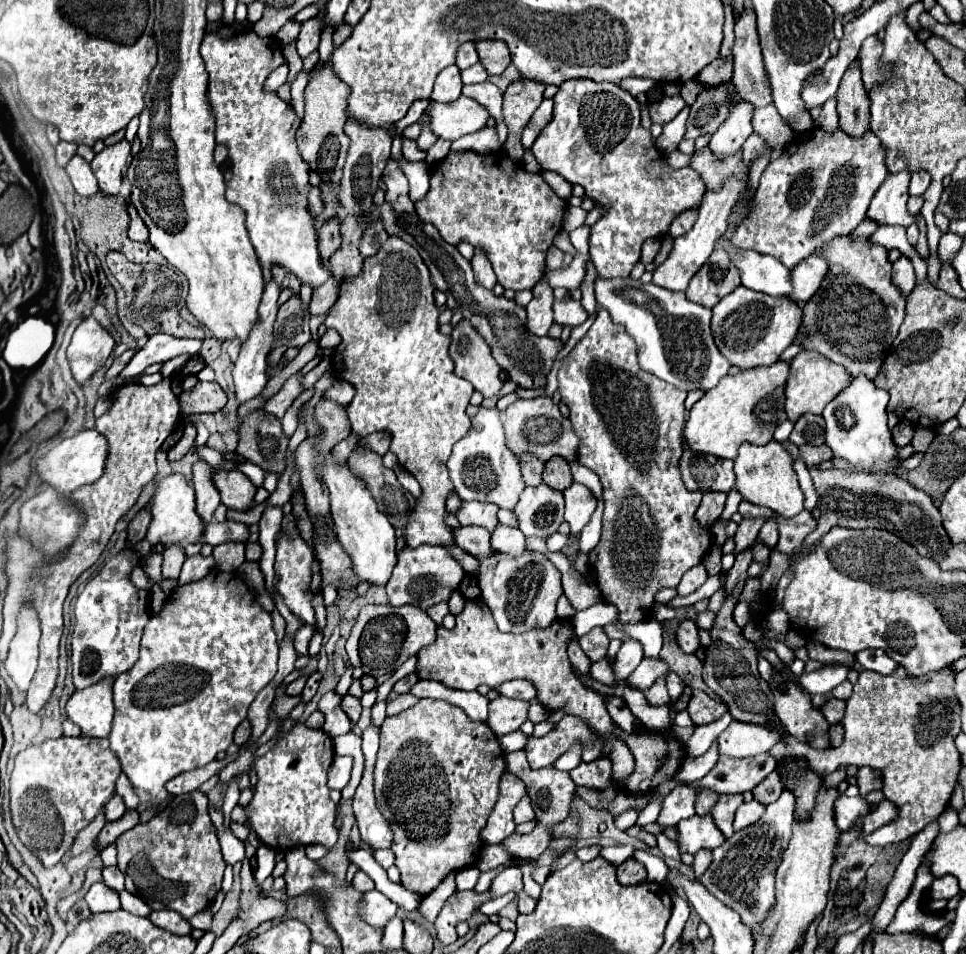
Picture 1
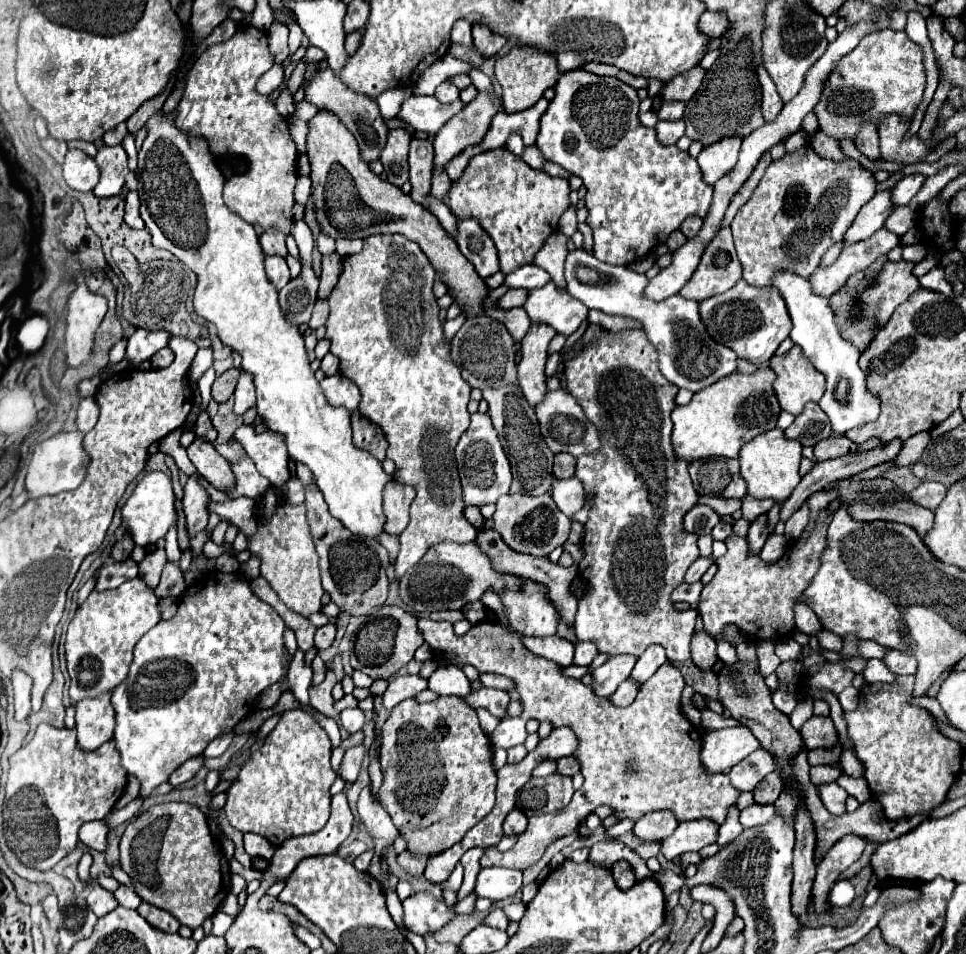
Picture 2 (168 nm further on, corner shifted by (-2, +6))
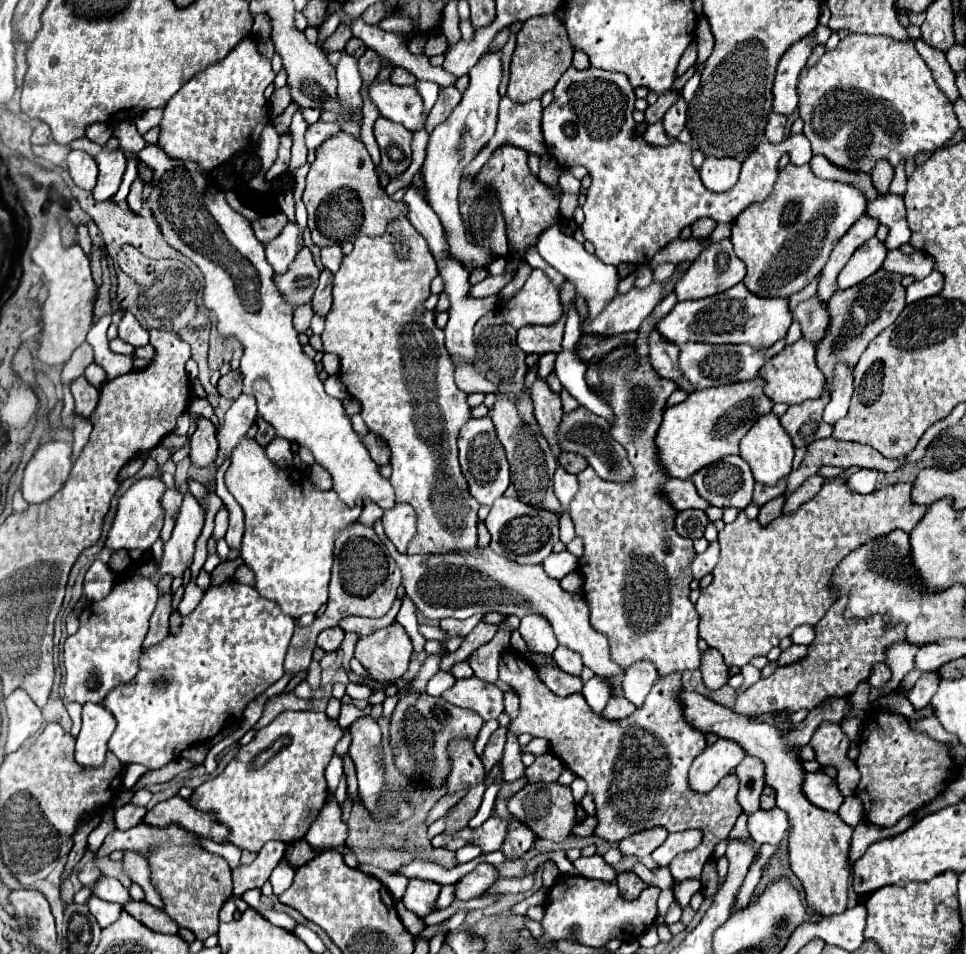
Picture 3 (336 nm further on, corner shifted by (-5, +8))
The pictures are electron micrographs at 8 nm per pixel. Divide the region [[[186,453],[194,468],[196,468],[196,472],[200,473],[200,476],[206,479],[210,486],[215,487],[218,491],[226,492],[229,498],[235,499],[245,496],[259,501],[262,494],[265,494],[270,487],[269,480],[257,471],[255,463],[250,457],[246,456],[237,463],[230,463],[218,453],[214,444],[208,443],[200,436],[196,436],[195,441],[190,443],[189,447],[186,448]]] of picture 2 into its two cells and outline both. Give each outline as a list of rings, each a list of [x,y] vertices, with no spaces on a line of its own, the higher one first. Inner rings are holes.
[[[196,436],[195,441],[186,448],[186,453],[196,472],[200,473],[210,486],[224,492],[235,487],[236,478],[232,463],[218,453],[214,444]]]
[[[246,456],[237,463],[232,463],[232,471],[236,478],[235,487],[226,492],[229,498],[245,496],[260,500],[270,487],[269,480],[257,471],[255,463]]]

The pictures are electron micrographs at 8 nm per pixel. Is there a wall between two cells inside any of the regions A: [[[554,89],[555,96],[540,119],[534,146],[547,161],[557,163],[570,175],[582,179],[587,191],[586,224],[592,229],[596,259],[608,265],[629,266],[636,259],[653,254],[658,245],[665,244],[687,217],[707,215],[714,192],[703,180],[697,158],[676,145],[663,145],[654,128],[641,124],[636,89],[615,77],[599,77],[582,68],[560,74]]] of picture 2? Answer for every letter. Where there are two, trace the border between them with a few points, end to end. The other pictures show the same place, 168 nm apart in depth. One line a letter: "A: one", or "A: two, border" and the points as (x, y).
A: one

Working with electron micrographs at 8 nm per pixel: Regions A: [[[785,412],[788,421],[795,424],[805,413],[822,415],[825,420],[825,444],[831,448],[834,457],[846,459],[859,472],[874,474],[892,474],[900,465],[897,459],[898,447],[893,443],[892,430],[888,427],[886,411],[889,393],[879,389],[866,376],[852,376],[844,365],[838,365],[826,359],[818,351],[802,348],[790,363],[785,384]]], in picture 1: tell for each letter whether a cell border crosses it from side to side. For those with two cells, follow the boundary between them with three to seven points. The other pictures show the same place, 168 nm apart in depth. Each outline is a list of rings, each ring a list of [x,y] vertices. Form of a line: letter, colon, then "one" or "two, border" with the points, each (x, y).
A: two, border (851, 375), (844, 389), (820, 413)

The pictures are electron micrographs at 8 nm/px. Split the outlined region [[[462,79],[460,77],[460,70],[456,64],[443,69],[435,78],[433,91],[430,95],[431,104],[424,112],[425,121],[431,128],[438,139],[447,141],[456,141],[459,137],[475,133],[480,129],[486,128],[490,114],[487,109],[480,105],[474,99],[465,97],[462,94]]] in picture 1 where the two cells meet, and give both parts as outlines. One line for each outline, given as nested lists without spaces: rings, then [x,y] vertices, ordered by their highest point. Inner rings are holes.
[[[456,64],[443,69],[435,78],[431,102],[451,103],[462,95],[462,79]]]
[[[463,94],[451,103],[431,102],[428,106],[424,117],[431,132],[451,142],[486,128],[490,117],[483,105]]]

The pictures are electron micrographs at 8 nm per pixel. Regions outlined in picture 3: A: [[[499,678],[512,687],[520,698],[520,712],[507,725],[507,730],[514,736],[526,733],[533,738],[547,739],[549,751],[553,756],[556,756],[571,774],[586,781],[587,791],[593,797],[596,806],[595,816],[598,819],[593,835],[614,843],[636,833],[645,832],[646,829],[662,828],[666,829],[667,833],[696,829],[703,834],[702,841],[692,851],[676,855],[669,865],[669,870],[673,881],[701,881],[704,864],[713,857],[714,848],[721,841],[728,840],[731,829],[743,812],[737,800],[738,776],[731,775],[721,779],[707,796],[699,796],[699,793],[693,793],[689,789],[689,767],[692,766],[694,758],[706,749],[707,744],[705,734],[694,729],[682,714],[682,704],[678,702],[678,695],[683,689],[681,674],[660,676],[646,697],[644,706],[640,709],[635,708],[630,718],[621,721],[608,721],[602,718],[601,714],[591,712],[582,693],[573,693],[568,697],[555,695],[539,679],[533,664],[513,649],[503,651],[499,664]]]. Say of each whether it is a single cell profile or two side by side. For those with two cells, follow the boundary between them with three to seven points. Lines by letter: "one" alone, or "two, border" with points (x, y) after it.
A: one

